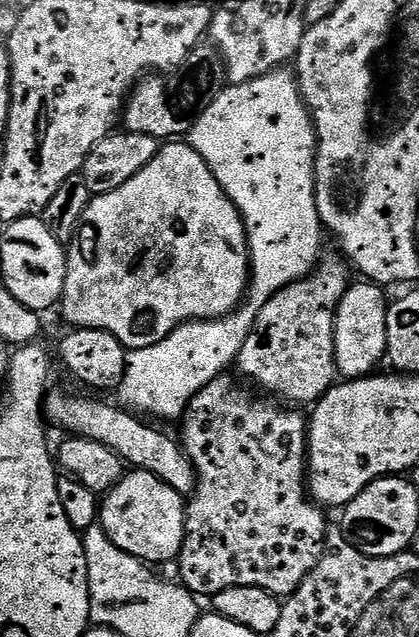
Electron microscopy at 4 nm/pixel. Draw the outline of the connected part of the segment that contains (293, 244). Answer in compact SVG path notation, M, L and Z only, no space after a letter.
M287 67L276 68L250 82L234 84L217 91L214 102L197 118L196 125L188 133L186 140L203 158L206 166L210 166L214 178L218 178L222 190L244 217L244 229L248 232L250 279L246 299L229 316L217 320L192 320L178 326L169 336L162 338L162 342L128 352L118 395L133 413L143 414L145 417L157 416L160 420L179 421L190 401L214 377L223 375L231 364L233 367L237 363L242 346L262 306L266 306L266 302L270 302L270 298L274 298L278 290L309 276L322 259L322 225L316 205L316 127L312 113L304 105L304 94L296 80L295 71Z

